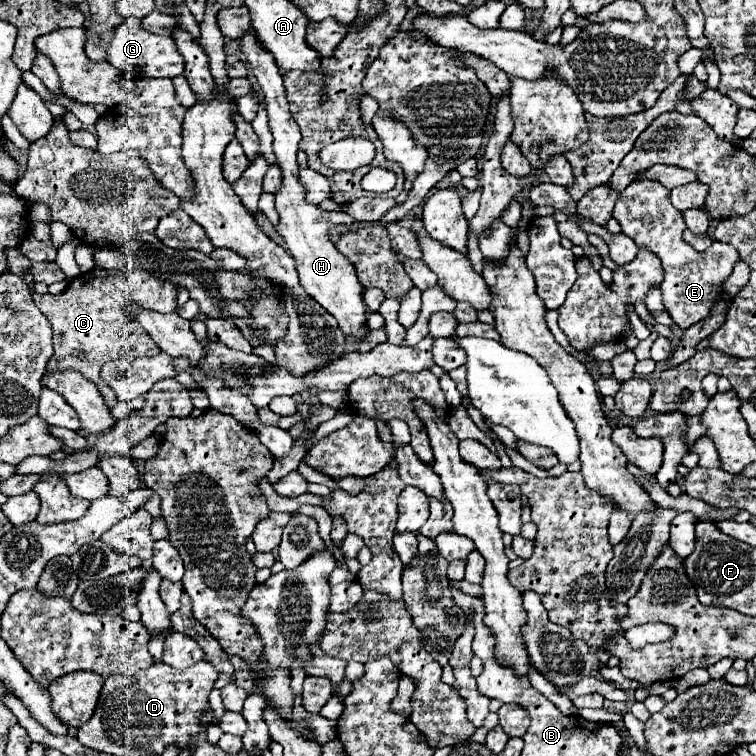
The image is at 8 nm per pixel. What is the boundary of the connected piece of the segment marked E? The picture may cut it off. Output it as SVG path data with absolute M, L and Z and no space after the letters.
M636 179L622 191L613 210L613 217L620 223L622 233L634 239L640 249L648 249L662 261L664 279L660 283L662 303L668 315L680 329L690 327L710 315L712 305L722 297L722 283L730 277L734 265L740 261L738 251L730 243L714 241L706 251L696 251L684 239L684 219L670 203L670 191L658 181Z

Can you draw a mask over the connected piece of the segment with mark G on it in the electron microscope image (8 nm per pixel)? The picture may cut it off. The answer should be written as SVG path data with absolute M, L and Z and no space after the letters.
M126 19L114 33L112 33L112 45L108 49L108 63L112 63L116 69L134 73L134 75L146 75L146 77L178 77L184 73L184 59L176 49L174 37L162 37L152 35L142 29L138 19Z

